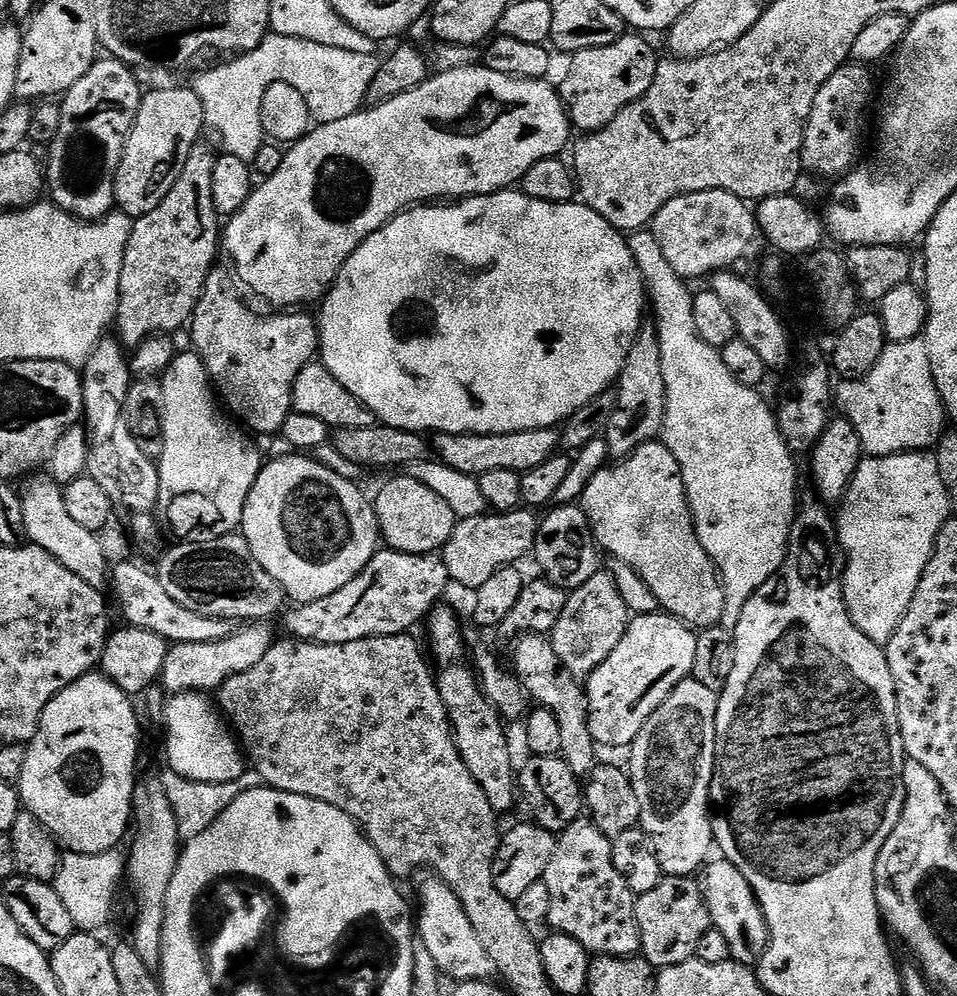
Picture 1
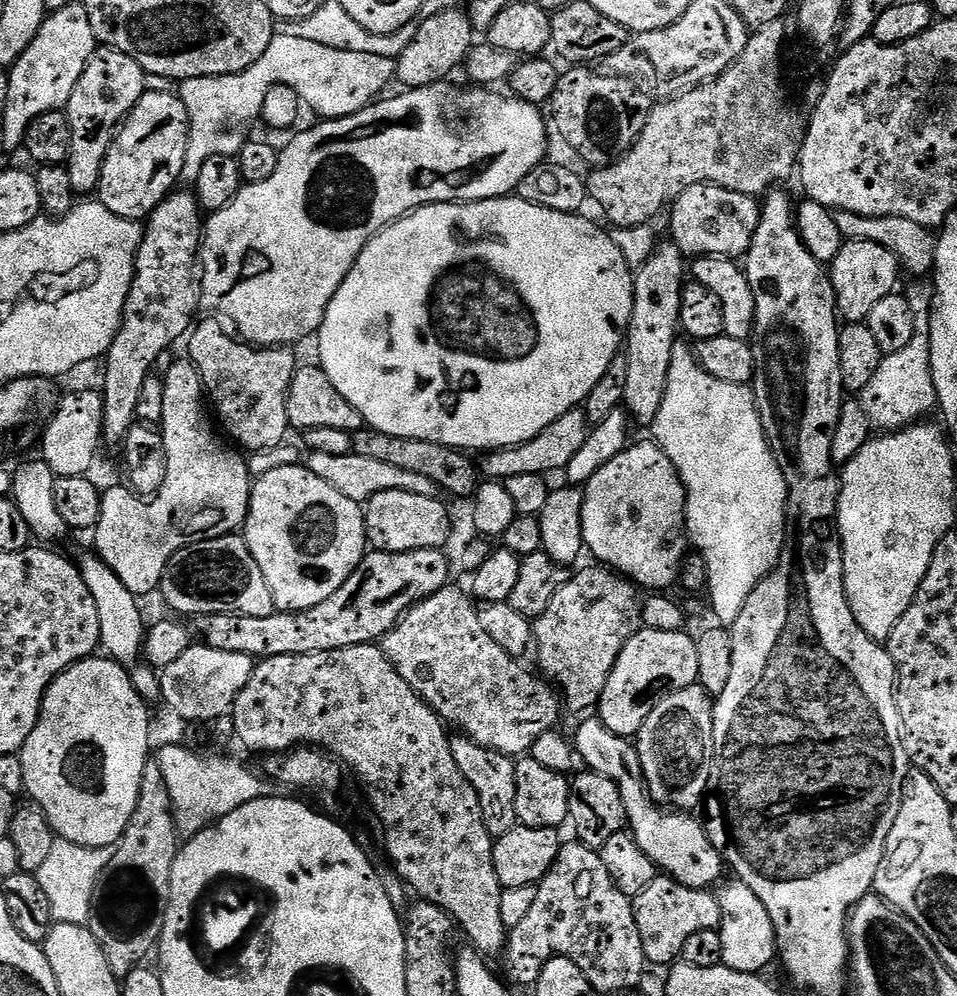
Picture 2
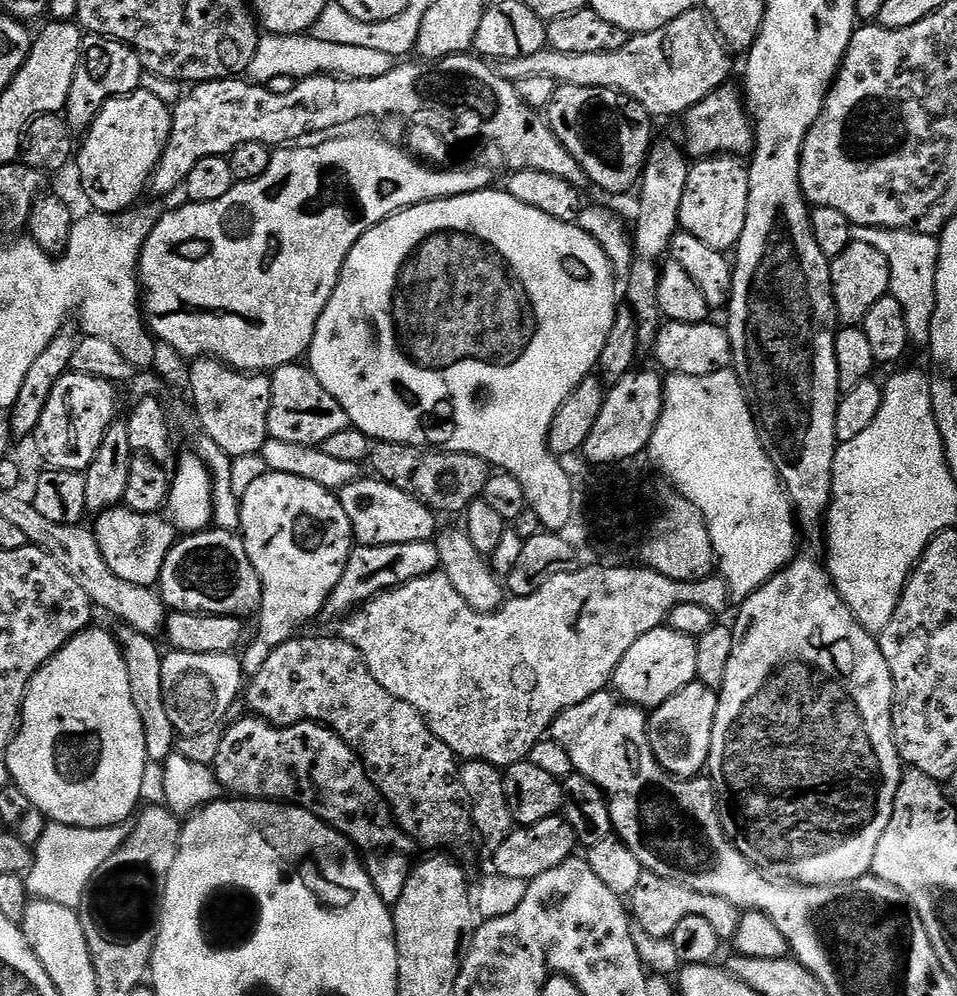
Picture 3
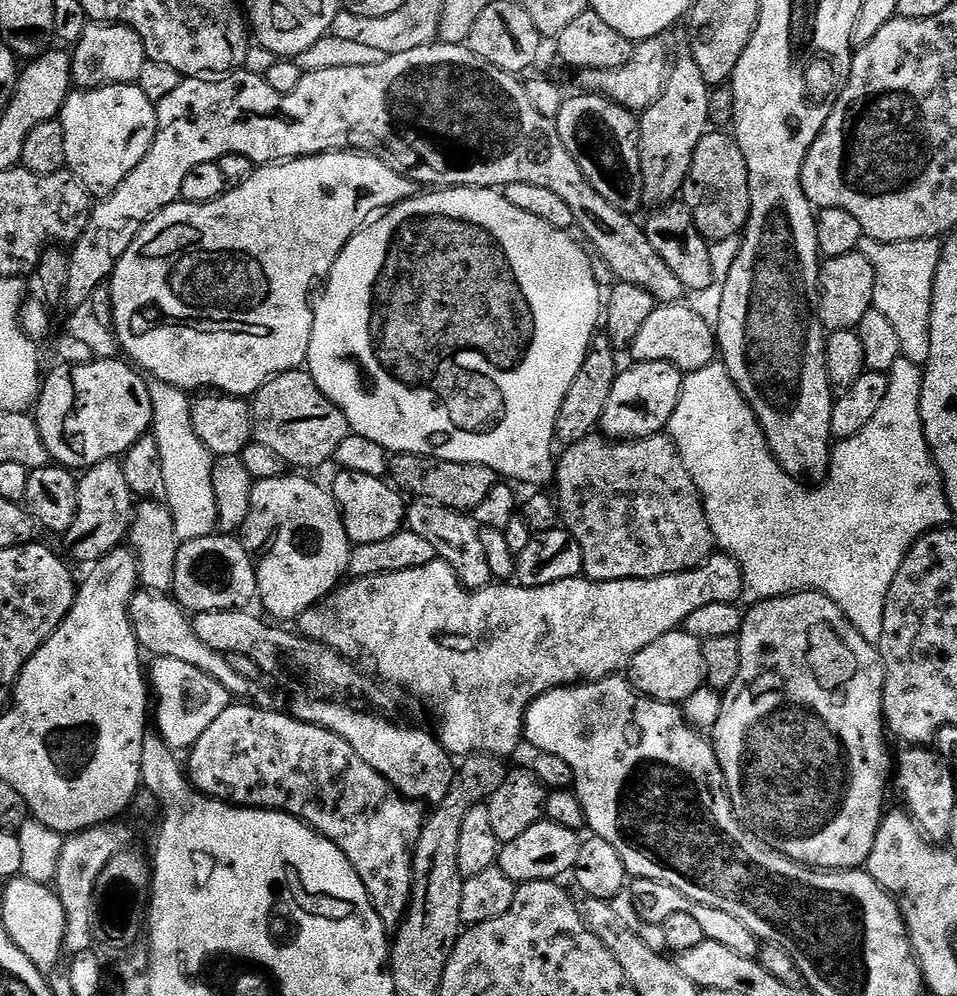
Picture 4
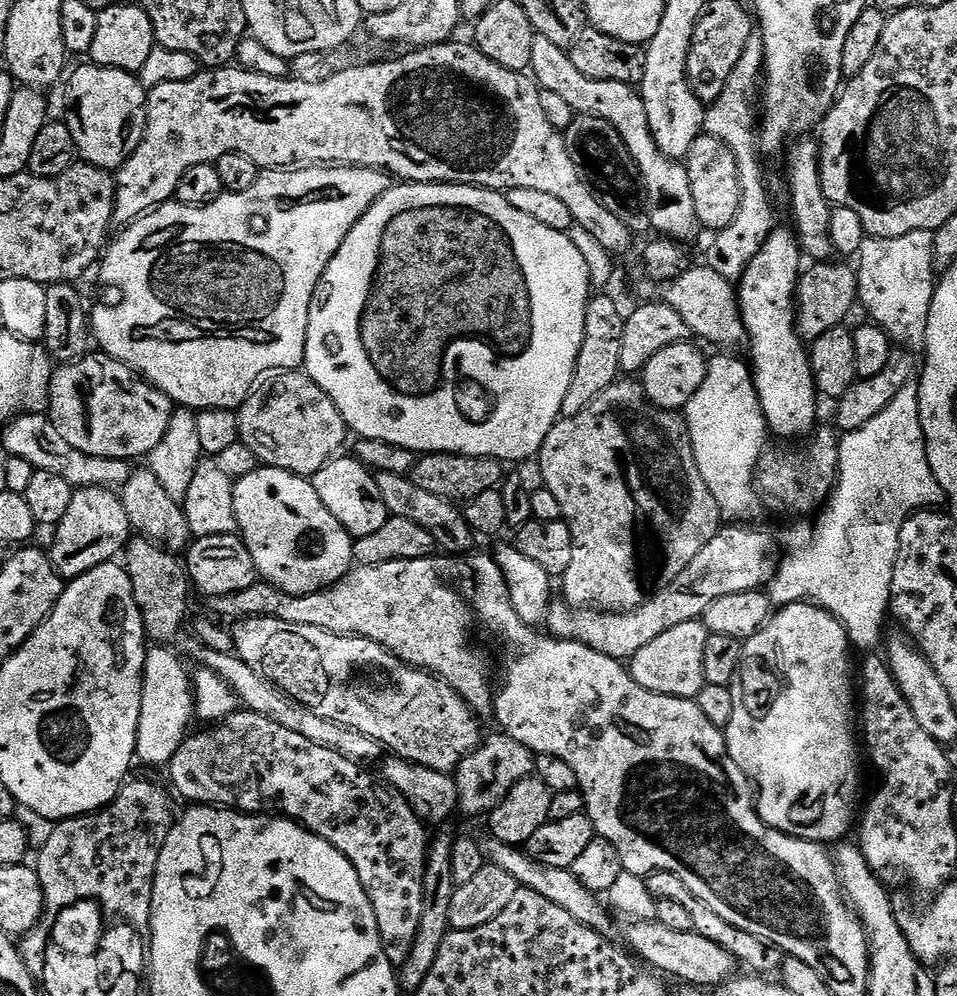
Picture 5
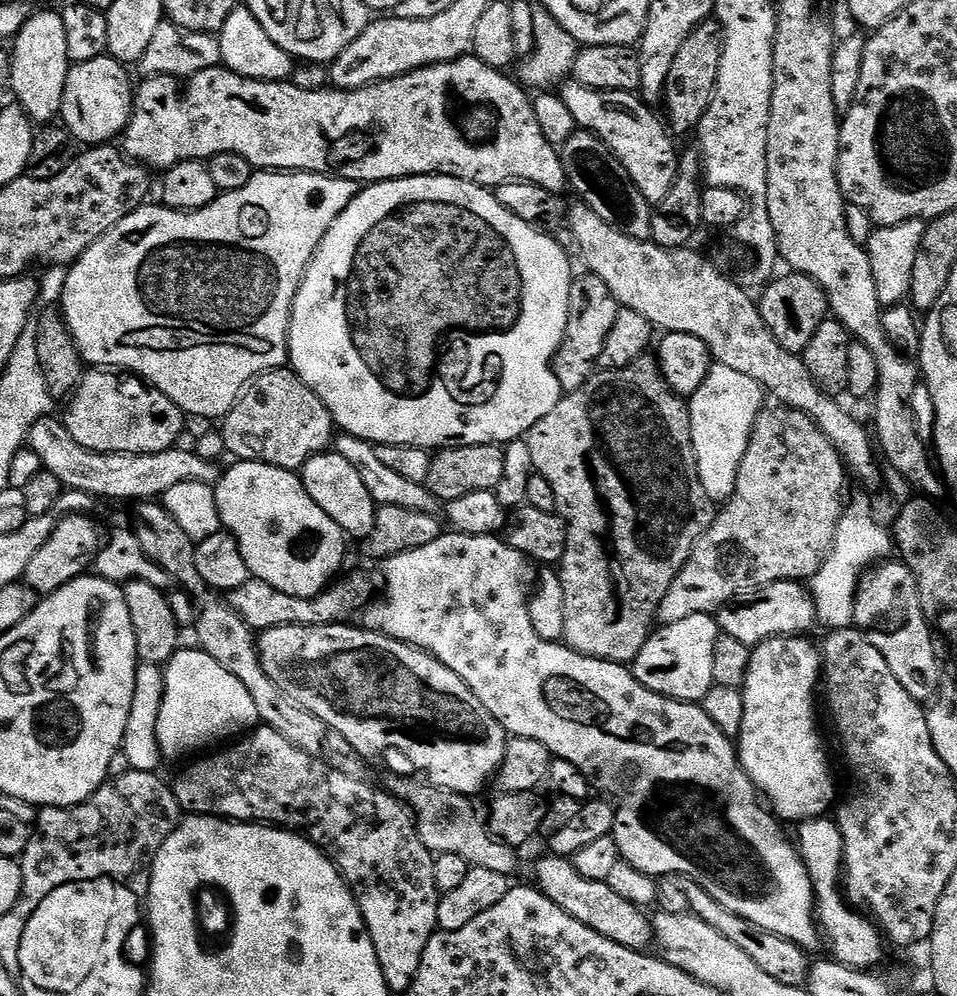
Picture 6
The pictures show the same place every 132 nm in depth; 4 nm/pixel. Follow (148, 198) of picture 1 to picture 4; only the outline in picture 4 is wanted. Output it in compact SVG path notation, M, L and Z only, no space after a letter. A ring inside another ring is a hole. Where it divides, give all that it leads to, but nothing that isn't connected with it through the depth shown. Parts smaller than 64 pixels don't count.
M137 83L73 90L58 119L66 130L66 165L96 198L122 186L130 170L146 158L156 137L156 104Z

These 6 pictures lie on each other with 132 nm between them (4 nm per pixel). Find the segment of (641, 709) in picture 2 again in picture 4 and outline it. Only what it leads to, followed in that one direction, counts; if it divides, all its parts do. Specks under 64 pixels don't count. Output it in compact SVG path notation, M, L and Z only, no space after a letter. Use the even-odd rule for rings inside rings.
M683 630L662 634L658 642L650 642L646 650L638 650L638 654L634 654L632 663L626 669L627 679L640 695L679 705L705 683L700 645L701 641Z

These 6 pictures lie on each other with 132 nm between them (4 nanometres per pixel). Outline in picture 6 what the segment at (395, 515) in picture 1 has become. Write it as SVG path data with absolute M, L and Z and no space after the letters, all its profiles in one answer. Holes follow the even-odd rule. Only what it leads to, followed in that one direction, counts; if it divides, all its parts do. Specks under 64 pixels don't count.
M325 450L311 456L302 469L302 479L310 498L314 498L314 502L318 502L318 506L322 506L322 510L326 510L330 518L334 518L345 537L352 539L353 536L356 542L363 542L370 530L374 530L378 511L376 499L370 494L370 490L366 490L366 482L362 482L358 470L354 470L354 466L346 462L346 458L342 458L334 450Z

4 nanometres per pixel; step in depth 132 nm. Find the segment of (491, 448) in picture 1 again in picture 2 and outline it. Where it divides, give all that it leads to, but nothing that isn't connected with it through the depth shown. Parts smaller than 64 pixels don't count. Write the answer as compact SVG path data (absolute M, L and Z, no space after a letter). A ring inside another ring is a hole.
M583 407L571 408L562 418L554 418L542 434L530 438L512 448L494 448L479 457L478 472L481 477L501 482L516 477L517 474L538 474L544 476L548 472L563 473L567 469L570 458L578 454L582 442L586 442L589 430L588 413Z

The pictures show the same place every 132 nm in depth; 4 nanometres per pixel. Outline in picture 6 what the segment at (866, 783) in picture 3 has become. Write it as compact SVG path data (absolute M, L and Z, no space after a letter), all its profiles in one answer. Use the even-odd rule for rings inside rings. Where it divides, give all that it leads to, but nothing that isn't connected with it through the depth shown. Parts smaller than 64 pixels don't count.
M777 636L775 640L755 645L742 689L744 713L738 737L740 764L755 784L757 793L784 822L819 820L837 799L828 752L816 725L822 652L817 645L815 648L804 639L808 638Z

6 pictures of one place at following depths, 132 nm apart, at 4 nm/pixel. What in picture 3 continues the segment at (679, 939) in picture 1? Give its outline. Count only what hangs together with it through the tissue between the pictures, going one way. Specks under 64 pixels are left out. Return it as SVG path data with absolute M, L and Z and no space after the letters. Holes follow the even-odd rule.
M644 872L642 878L638 878L638 886L634 886L630 897L631 919L634 921L635 927L641 932L650 934L650 938L669 939L674 926L678 926L678 922L682 922L682 918L693 916L694 918L706 918L706 922L710 922L710 926L714 926L718 938L722 942L728 942L735 937L741 915L741 909L726 902L726 898L690 890L681 884L663 880L653 872Z

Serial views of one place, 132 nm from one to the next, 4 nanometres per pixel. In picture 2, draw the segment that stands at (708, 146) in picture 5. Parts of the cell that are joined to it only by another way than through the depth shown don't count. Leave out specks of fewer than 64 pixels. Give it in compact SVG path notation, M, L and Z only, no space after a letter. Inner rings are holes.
M717 184L690 186L671 205L670 239L685 257L727 256L740 258L748 251L760 225L762 204L755 196L738 194Z

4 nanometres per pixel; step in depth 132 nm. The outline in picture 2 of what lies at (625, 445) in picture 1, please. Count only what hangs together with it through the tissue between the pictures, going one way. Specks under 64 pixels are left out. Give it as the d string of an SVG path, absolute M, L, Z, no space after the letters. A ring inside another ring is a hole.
M668 238L661 239L656 249L648 255L648 261L634 272L634 310L622 345L626 362L626 394L622 407L631 423L644 430L651 429L658 418L658 410L662 410L662 398L670 378L670 362L674 346L678 343L685 280L686 257Z

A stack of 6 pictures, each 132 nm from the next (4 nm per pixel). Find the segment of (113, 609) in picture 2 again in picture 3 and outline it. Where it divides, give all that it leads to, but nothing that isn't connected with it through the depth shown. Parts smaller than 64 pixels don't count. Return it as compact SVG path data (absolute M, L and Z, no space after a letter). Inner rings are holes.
M127 626L120 628L118 639L122 658L126 662L126 674L130 678L130 698L134 698L134 706L138 710L138 718L142 718L142 734L146 734L146 750L149 761L163 764L177 747L178 733L174 722L170 722L170 714L166 710L166 702L162 698L162 662L164 656L157 641L151 636Z

